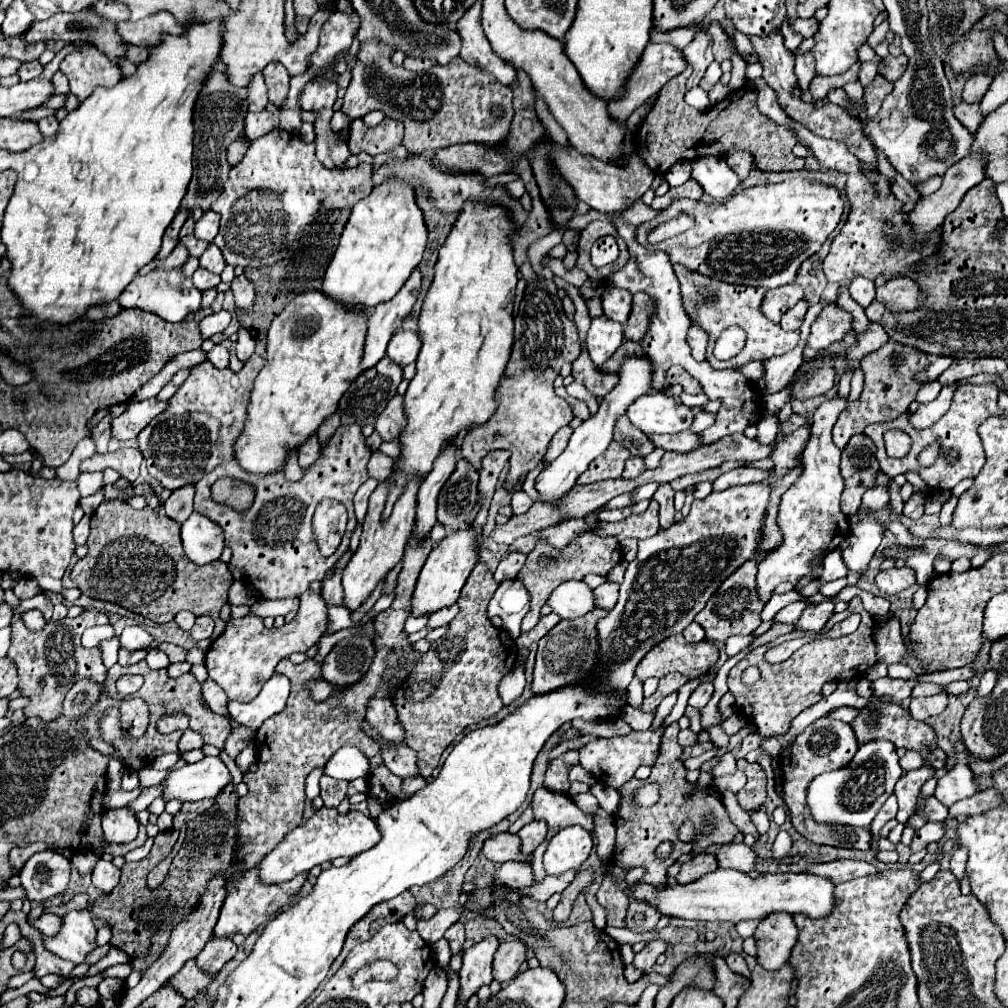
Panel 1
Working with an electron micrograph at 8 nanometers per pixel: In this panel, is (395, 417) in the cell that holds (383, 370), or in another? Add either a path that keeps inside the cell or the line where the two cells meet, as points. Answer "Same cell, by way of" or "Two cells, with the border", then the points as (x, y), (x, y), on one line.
Two cells, with the border (374, 425), (376, 419), (383, 413), (383, 410), (385, 410), (387, 404), (391, 401), (391, 398), (394, 398), (395, 394), (398, 394)

